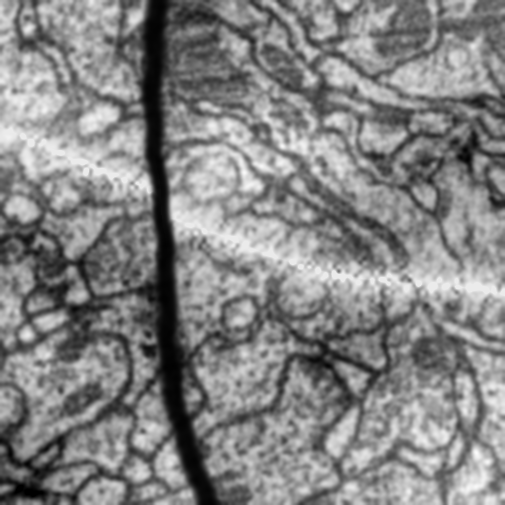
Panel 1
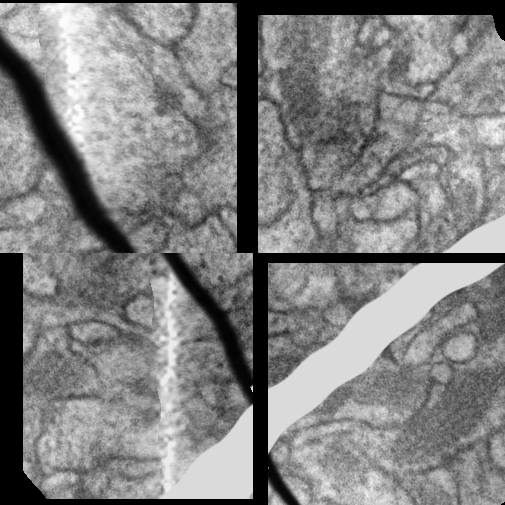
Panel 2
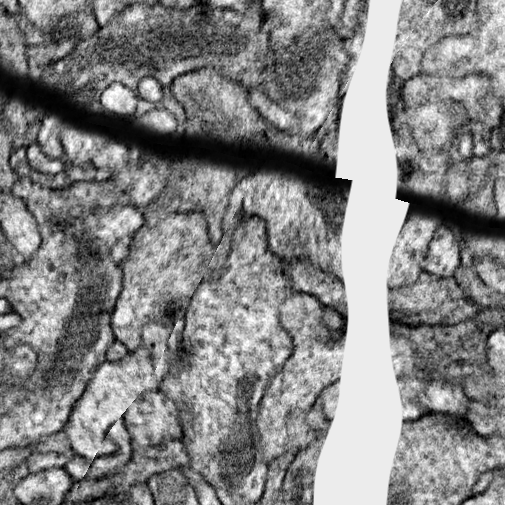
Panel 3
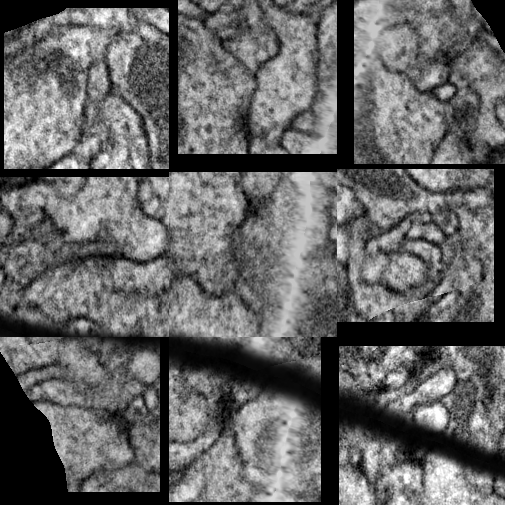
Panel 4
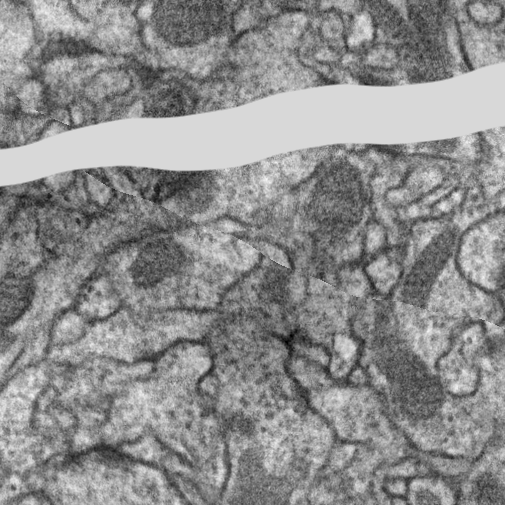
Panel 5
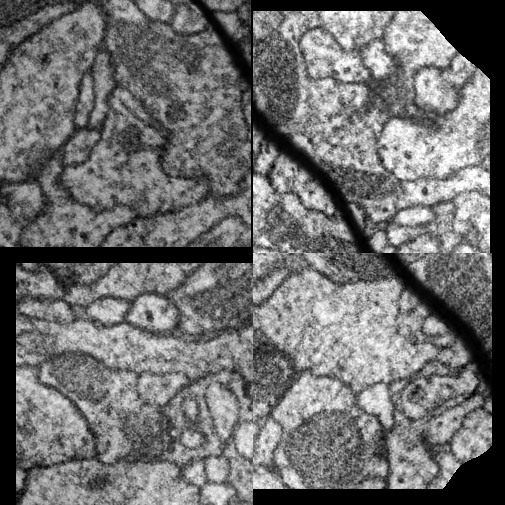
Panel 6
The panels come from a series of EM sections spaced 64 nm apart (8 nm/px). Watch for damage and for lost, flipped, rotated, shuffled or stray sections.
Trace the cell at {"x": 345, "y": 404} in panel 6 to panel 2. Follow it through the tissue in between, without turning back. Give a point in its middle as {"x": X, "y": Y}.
{"x": 346, "y": 477}

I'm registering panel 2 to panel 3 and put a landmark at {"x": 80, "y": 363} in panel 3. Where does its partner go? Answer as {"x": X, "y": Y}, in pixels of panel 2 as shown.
{"x": 282, "y": 53}

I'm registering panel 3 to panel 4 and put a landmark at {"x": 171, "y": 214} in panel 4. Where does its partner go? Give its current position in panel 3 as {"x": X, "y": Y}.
{"x": 267, "y": 318}

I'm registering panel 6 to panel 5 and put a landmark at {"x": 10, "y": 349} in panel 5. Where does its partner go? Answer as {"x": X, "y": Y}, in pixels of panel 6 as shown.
{"x": 38, "y": 329}

